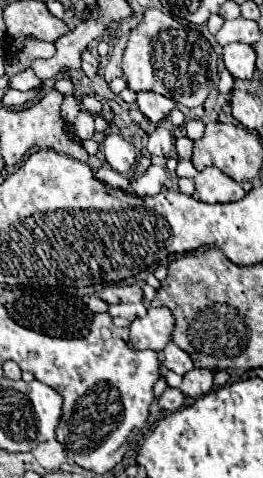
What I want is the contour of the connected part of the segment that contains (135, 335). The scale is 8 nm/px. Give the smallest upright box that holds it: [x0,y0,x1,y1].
[130,307,174,351]

